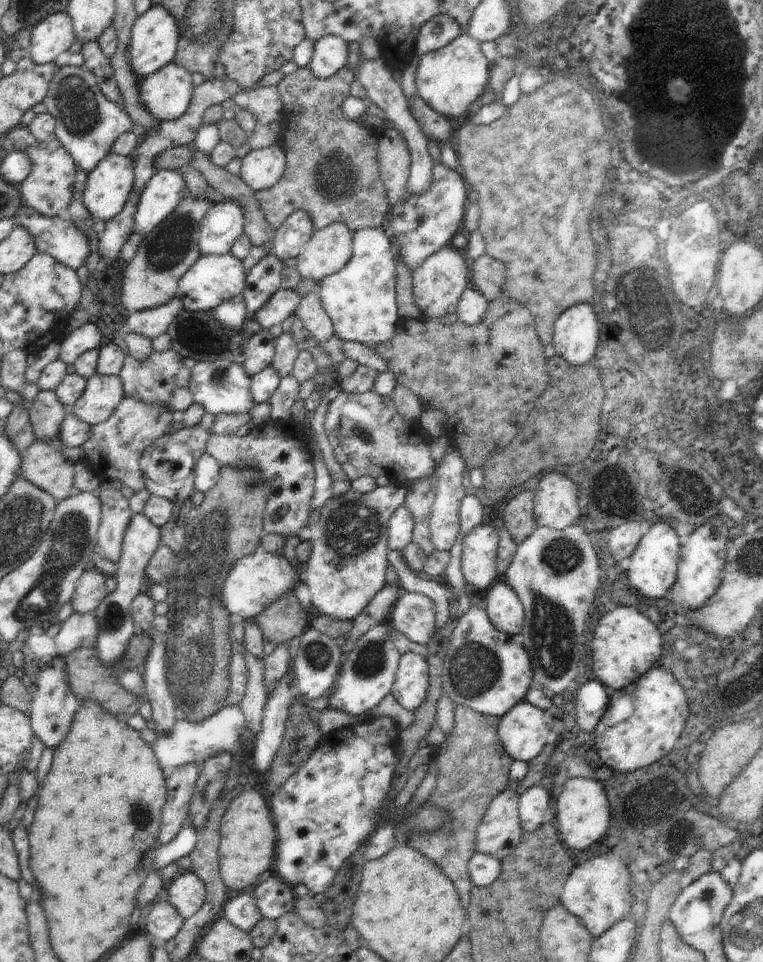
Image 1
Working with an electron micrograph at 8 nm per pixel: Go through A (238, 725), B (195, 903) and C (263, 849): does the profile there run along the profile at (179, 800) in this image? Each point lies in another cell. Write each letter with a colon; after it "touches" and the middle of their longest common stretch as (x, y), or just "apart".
A: touches (187, 763)
B: apart
C: apart

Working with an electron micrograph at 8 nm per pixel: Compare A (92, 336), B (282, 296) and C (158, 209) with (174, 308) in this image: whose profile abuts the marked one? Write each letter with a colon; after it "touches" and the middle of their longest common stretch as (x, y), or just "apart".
A: apart
B: apart
C: apart

